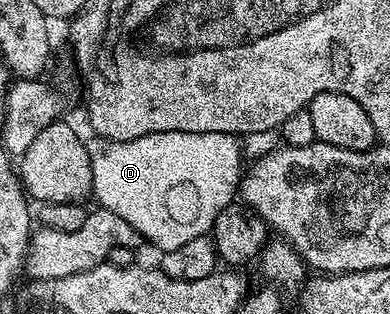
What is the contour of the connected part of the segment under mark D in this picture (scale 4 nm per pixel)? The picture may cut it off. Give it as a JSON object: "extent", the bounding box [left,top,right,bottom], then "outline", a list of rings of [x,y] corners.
{"extent":[86,131,244,252],"outline":[[[153,131],[132,141],[111,143],[101,137],[86,139],[88,157],[92,161],[92,195],[98,207],[124,217],[143,240],[158,246],[159,252],[177,249],[192,237],[207,234],[213,228],[220,209],[235,202],[244,171],[239,140],[228,133],[184,133]]]}

